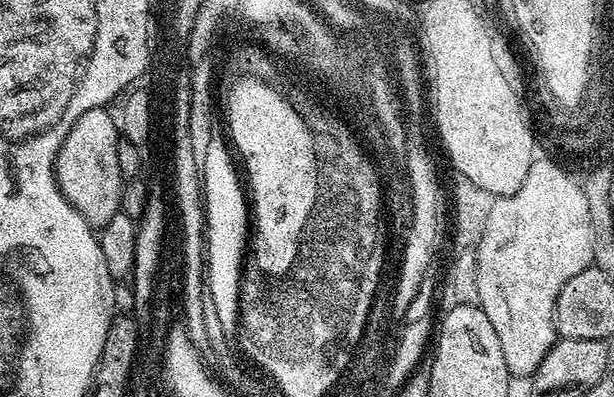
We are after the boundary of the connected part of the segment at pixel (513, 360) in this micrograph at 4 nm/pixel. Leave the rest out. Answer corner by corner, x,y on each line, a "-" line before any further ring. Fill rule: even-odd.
537,156
529,168
529,176
525,176
525,184
517,188
517,192
505,194
494,199
488,212
488,218
481,222
483,235
479,238
479,246
474,247
475,259
477,260
477,292
479,296
478,306
489,316
489,324
493,324
497,332
497,340
501,340
501,352
505,356
505,364
509,368
512,376
531,376
535,369
545,360
545,356
550,352
552,346
557,341
555,333
555,305
557,296
561,288
565,288
565,280
573,280
577,272
581,272
585,267
592,265
595,260
595,223
591,221
591,209
587,194
583,191
582,185
578,181
574,182
551,156

